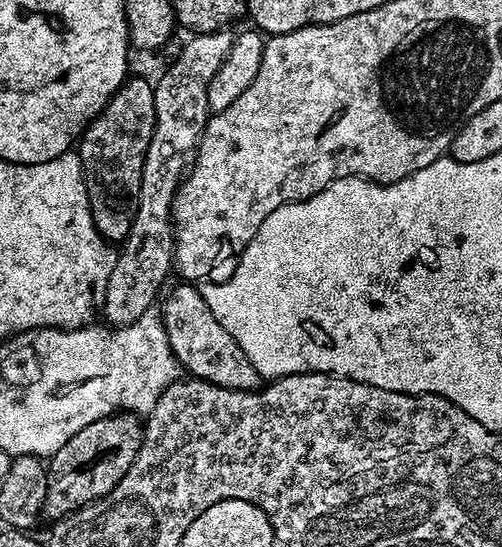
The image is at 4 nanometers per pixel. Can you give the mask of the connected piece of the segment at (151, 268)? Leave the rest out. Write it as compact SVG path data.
M224 29L210 31L204 35L192 34L191 39L188 38L184 42L181 57L170 60L168 67L171 68L160 77L159 83L157 79L154 84L157 117L155 118L153 137L149 141L149 153L145 153L145 169L141 169L141 193L137 201L137 217L133 221L131 232L121 244L121 250L113 265L113 273L109 273L107 292L101 308L102 318L107 318L106 322L112 328L128 327L130 323L137 321L142 315L148 314L154 308L151 306L154 305L155 298L158 297L159 290L162 289L163 282L167 279L167 274L169 276L172 274L175 258L175 232L171 218L171 206L188 171L195 164L195 155L199 152L199 142L203 136L203 130L212 114L209 109L207 90L209 89L209 81L213 81L213 73L217 73L217 69L221 69L231 48L233 35L232 32L229 32L230 30Z

